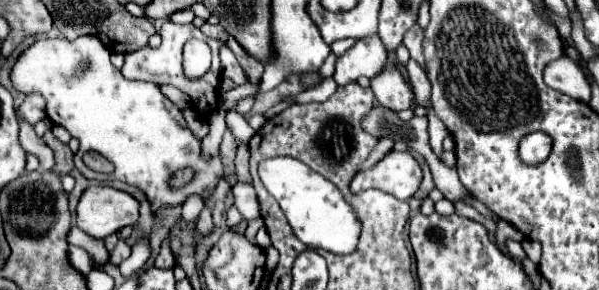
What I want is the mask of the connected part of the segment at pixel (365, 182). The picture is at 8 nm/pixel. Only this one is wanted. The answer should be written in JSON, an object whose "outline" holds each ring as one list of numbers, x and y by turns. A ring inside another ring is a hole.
{"outline":[[391,151,371,169,359,171,351,181,351,191,357,193,375,187,395,195,399,201,407,201,419,189,421,177,421,167,411,153]]}

